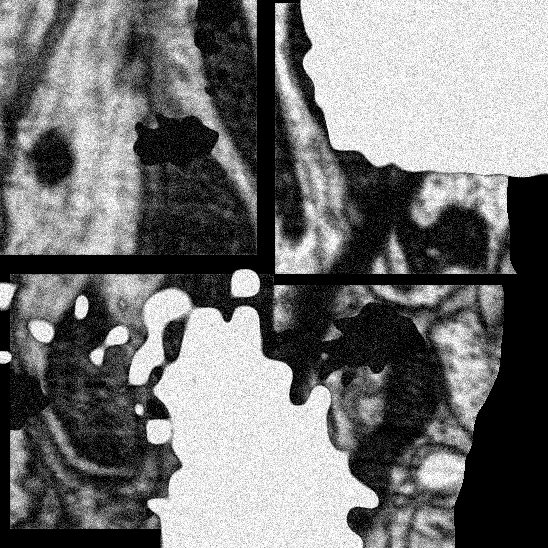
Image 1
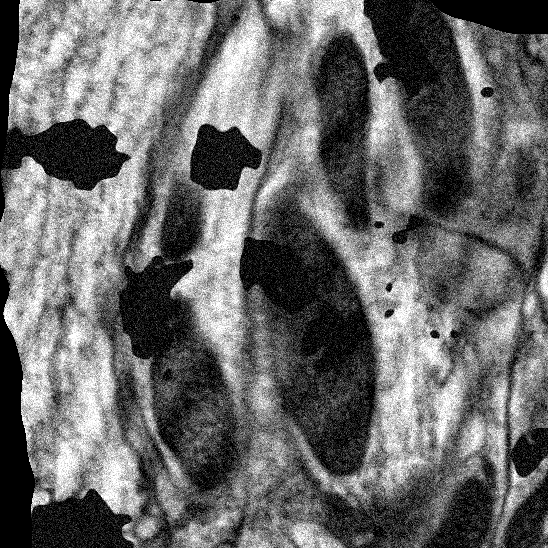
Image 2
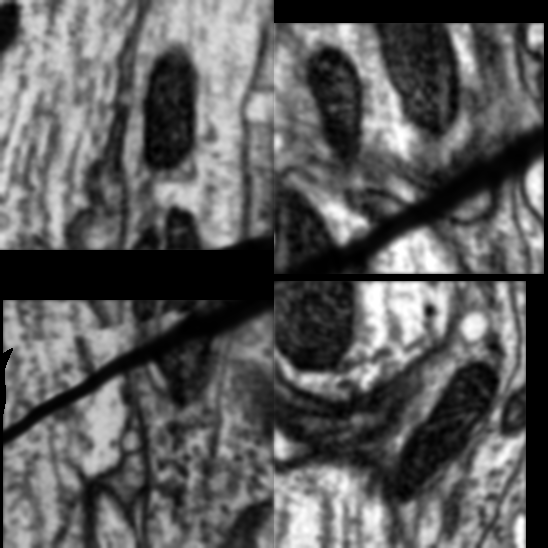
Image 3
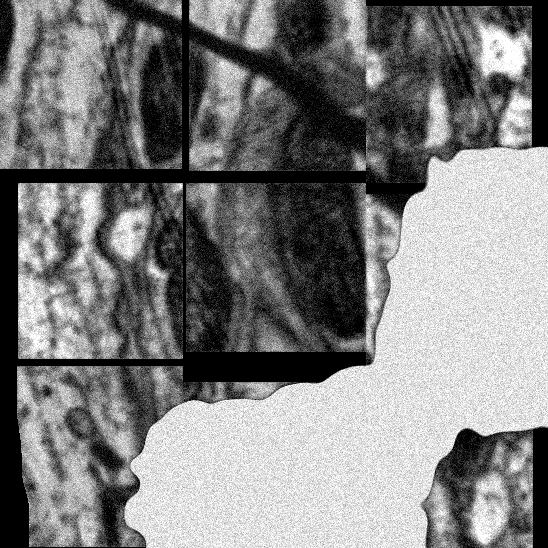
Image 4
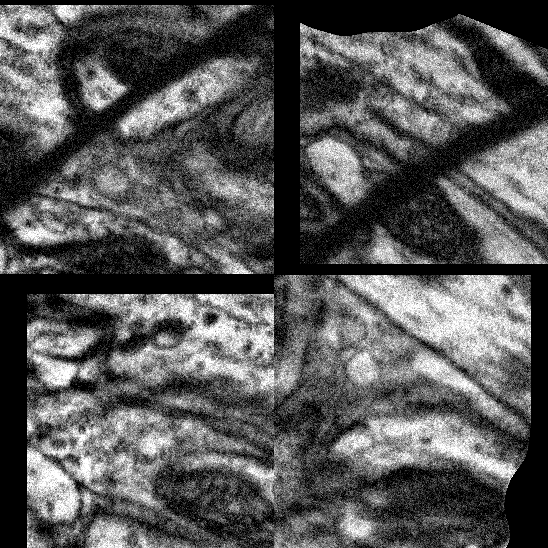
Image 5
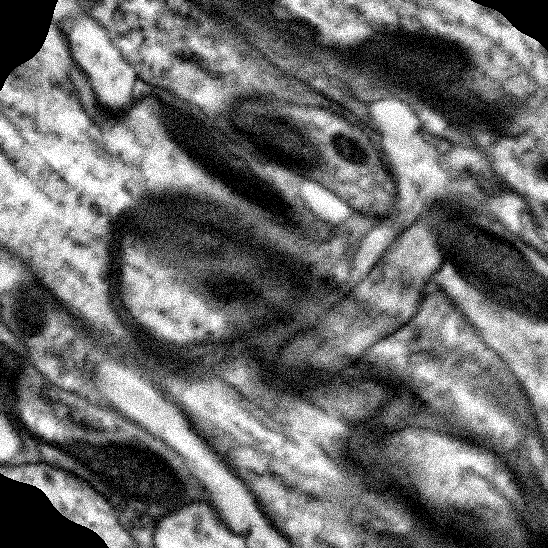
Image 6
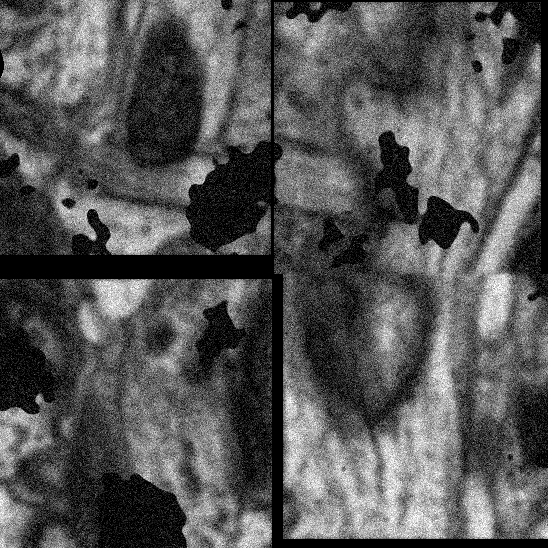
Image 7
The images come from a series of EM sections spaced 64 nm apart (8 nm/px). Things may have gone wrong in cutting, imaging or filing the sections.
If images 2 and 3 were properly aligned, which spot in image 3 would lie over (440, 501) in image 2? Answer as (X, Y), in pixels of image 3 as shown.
(437, 388)

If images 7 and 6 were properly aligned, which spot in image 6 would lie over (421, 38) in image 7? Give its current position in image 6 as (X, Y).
(399, 478)

